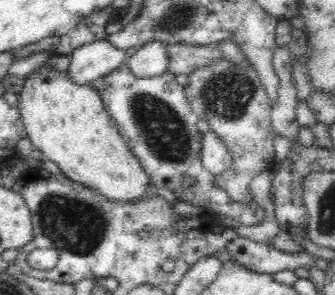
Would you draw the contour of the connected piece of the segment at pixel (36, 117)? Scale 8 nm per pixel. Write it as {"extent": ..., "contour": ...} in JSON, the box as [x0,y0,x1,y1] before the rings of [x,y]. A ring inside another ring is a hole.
{"extent":[16,68,149,202],"contour":[[[36,68],[24,77],[25,81],[16,93],[16,109],[22,119],[26,135],[32,141],[34,149],[42,152],[45,160],[53,161],[61,169],[63,175],[71,181],[99,192],[108,200],[128,202],[149,192],[148,175],[142,168],[140,161],[130,152],[117,124],[111,119],[109,112],[103,105],[101,96],[93,86],[79,85],[69,78],[66,72],[59,72],[54,68]]]}

